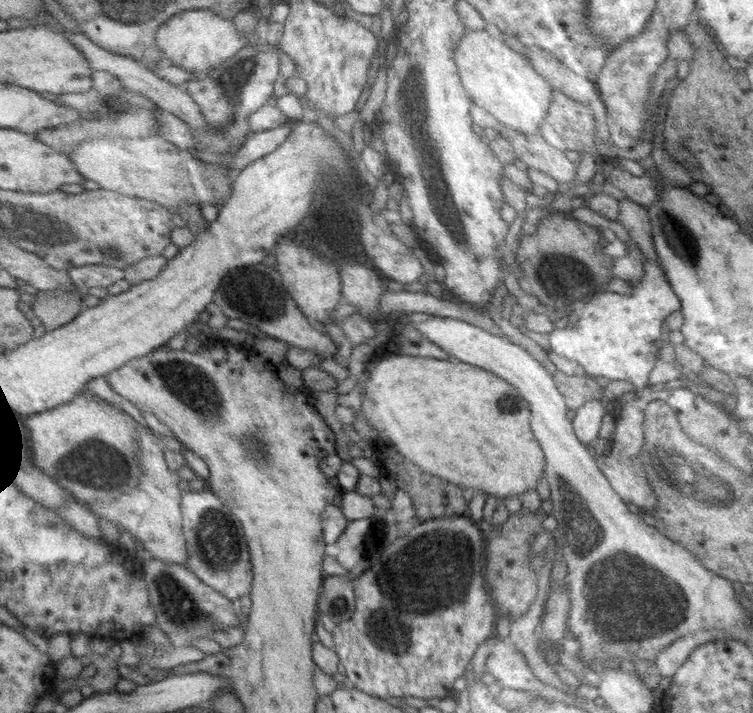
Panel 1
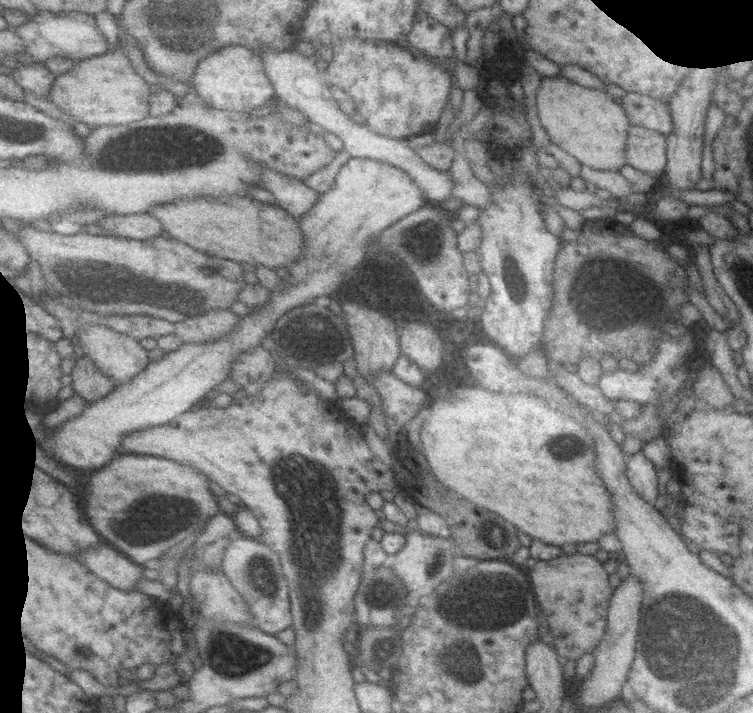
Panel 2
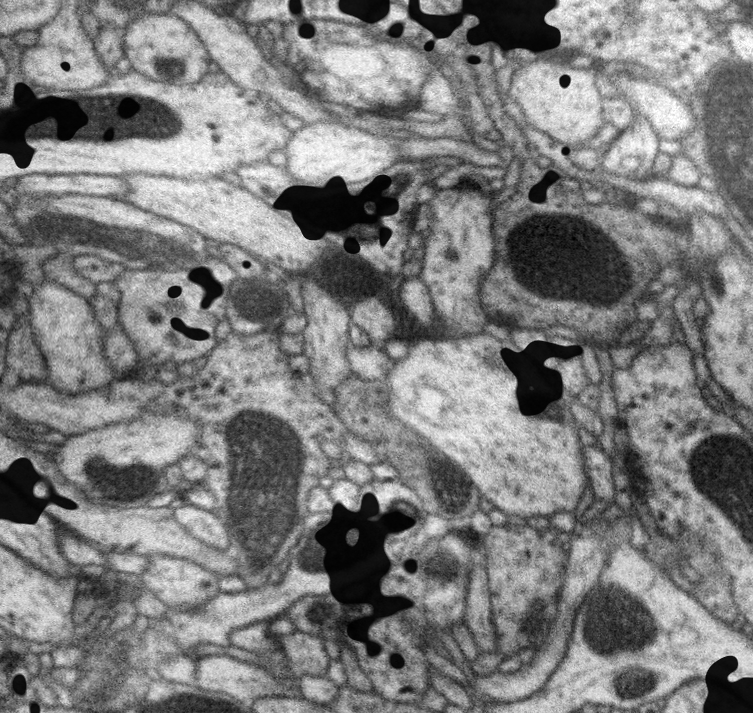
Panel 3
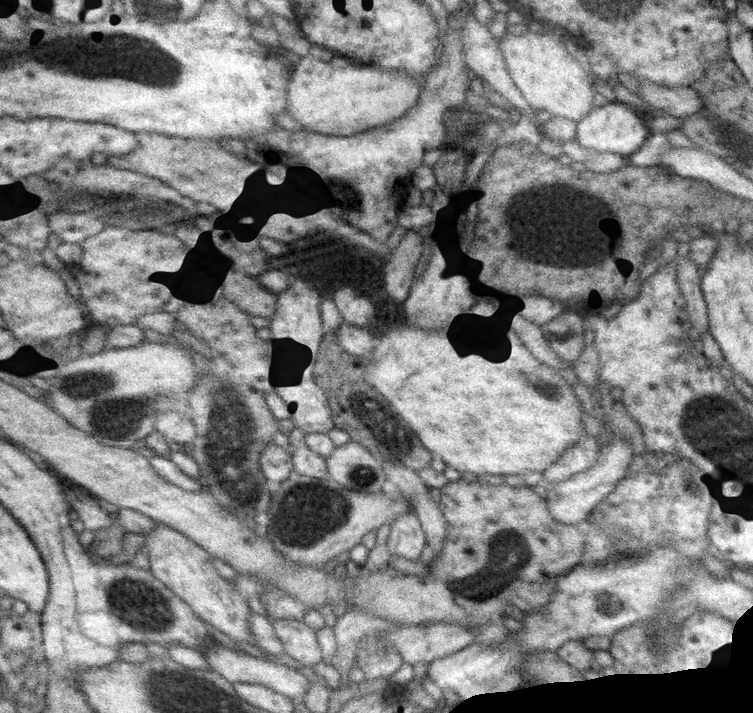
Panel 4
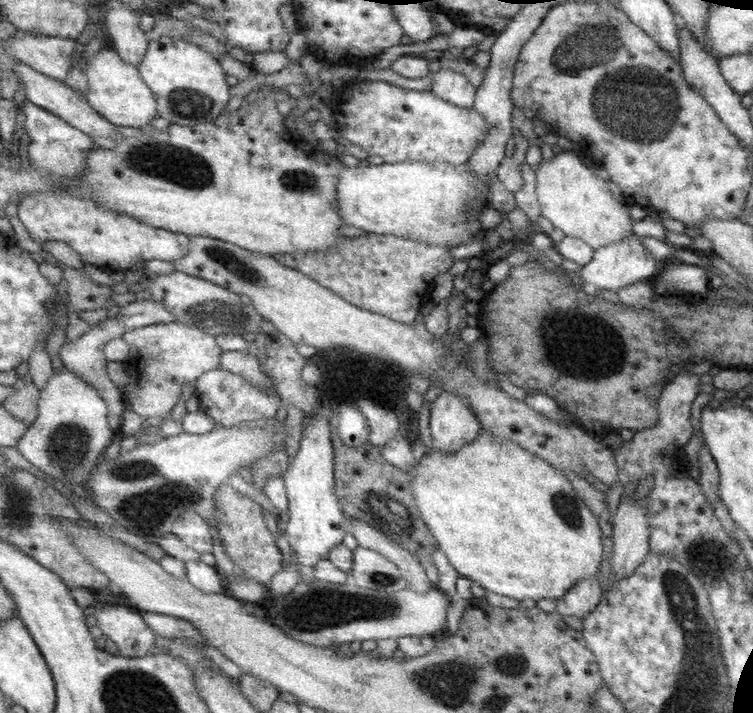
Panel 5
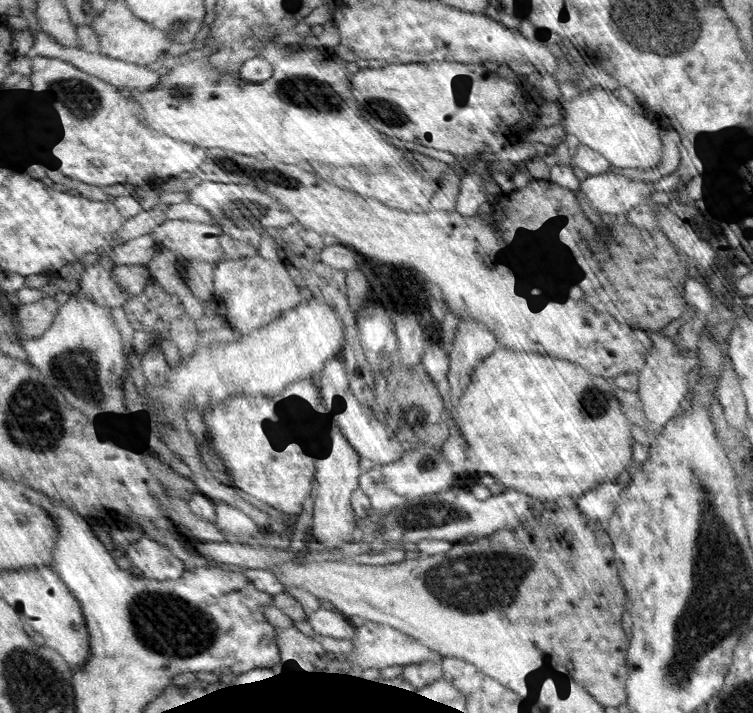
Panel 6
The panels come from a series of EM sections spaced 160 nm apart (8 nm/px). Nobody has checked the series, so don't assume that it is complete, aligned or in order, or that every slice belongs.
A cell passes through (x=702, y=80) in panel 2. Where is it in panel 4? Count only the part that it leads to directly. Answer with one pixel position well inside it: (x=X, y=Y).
(x=616, y=128)

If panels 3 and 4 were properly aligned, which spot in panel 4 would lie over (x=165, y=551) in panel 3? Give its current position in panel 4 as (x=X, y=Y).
(x=146, y=503)

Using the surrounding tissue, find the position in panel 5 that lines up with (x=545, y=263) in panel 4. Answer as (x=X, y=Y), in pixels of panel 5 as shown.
(x=559, y=376)

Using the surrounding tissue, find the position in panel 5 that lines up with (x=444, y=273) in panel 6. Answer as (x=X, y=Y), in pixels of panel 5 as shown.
(x=422, y=380)

